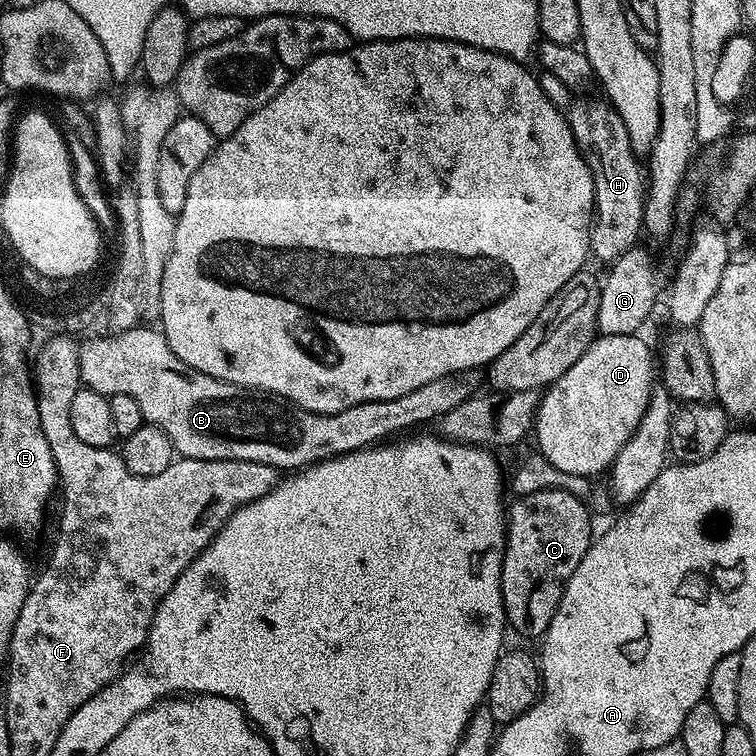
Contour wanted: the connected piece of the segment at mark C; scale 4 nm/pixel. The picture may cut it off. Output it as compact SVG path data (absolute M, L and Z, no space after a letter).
M547 488L546 490L538 490L537 492L531 492L530 494L519 497L515 502L517 504L514 505L513 508L511 505L506 512L504 557L502 558L502 578L500 579L504 615L507 623L510 625L511 631L513 628L520 636L536 636L536 638L540 638L543 637L545 630L550 626L550 618L554 618L554 610L558 610L558 602L562 602L562 594L570 582L570 574L574 574L574 570L578 570L578 562L582 562L586 550L592 544L594 539L592 520L588 517L588 508L584 505L585 501L581 499L581 497L570 494L566 488Z

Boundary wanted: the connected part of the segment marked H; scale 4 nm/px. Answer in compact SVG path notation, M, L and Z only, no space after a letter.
M573 99L566 109L568 125L576 139L578 150L590 166L594 178L594 202L596 214L592 217L590 234L591 255L605 262L617 260L631 248L637 247L644 227L644 193L646 172L641 157L630 146L630 134L626 122L618 118L607 99Z

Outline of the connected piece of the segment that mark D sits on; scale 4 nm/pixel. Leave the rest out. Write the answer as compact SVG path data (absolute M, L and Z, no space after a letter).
M597 335L592 345L558 378L543 389L534 417L535 447L566 474L595 478L614 462L630 434L642 422L652 397L654 356L639 335Z

